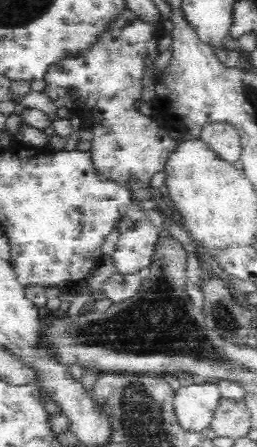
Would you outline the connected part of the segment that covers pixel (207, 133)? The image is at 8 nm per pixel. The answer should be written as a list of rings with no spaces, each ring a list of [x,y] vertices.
[[[227,123],[206,124],[199,137],[218,154],[219,158],[231,163],[240,158],[239,134],[231,125]]]

